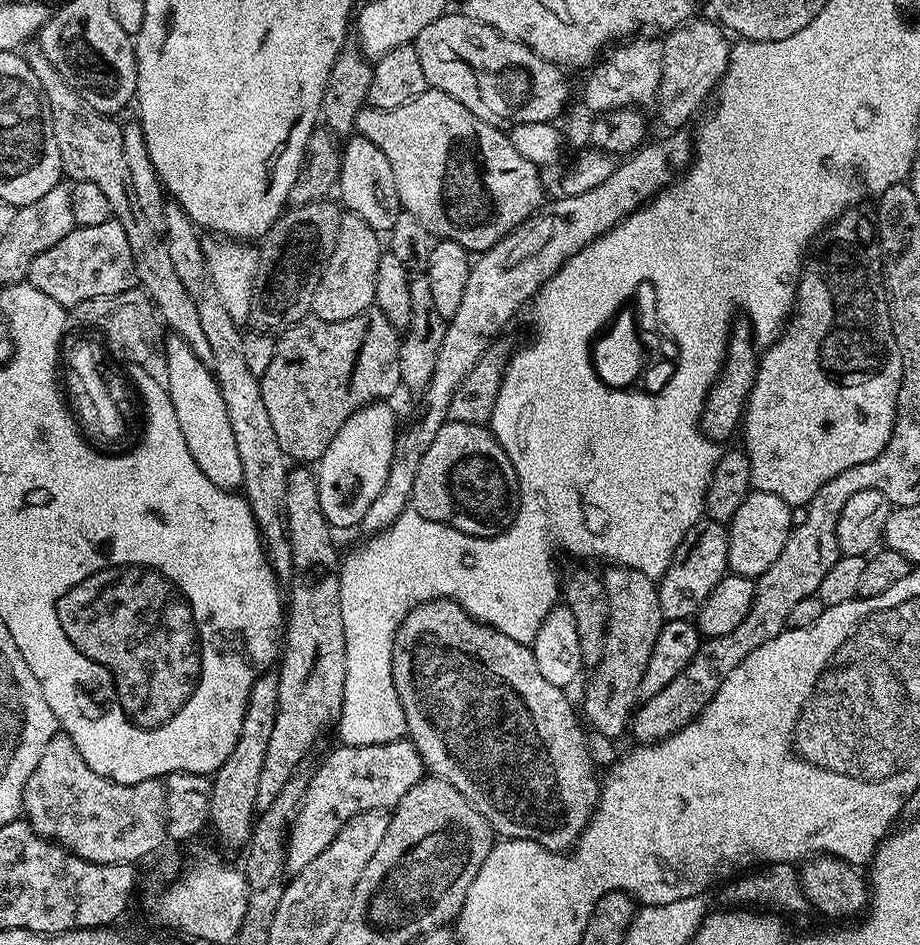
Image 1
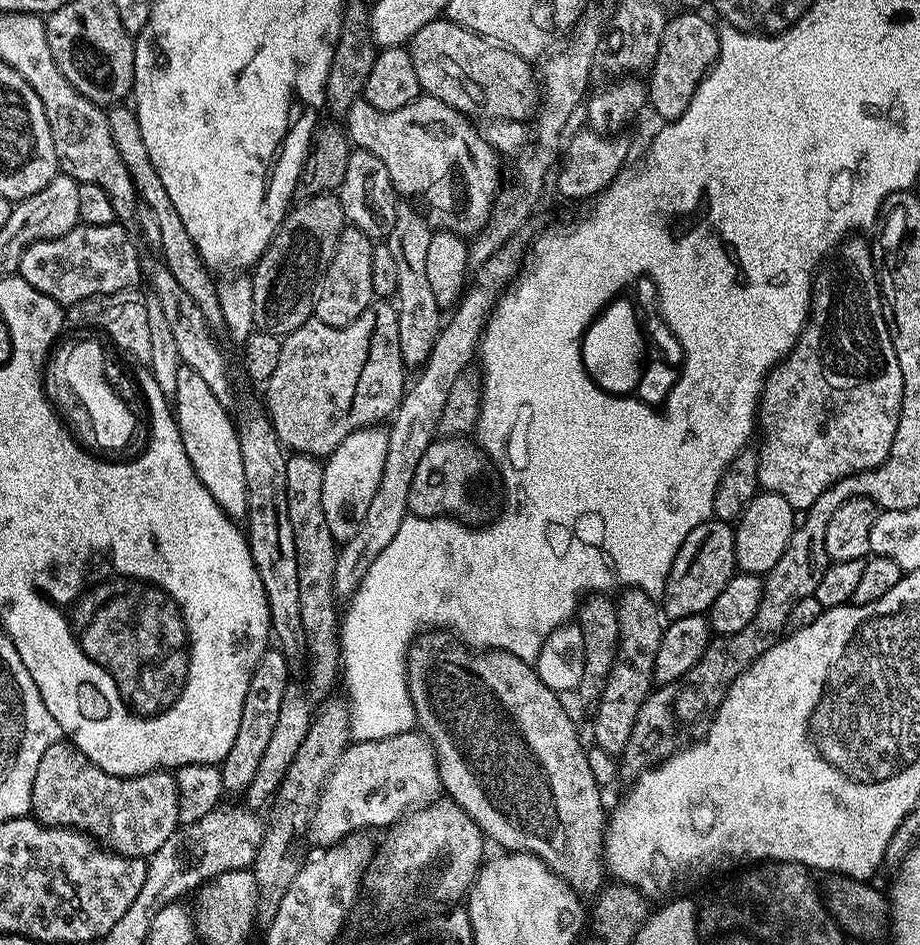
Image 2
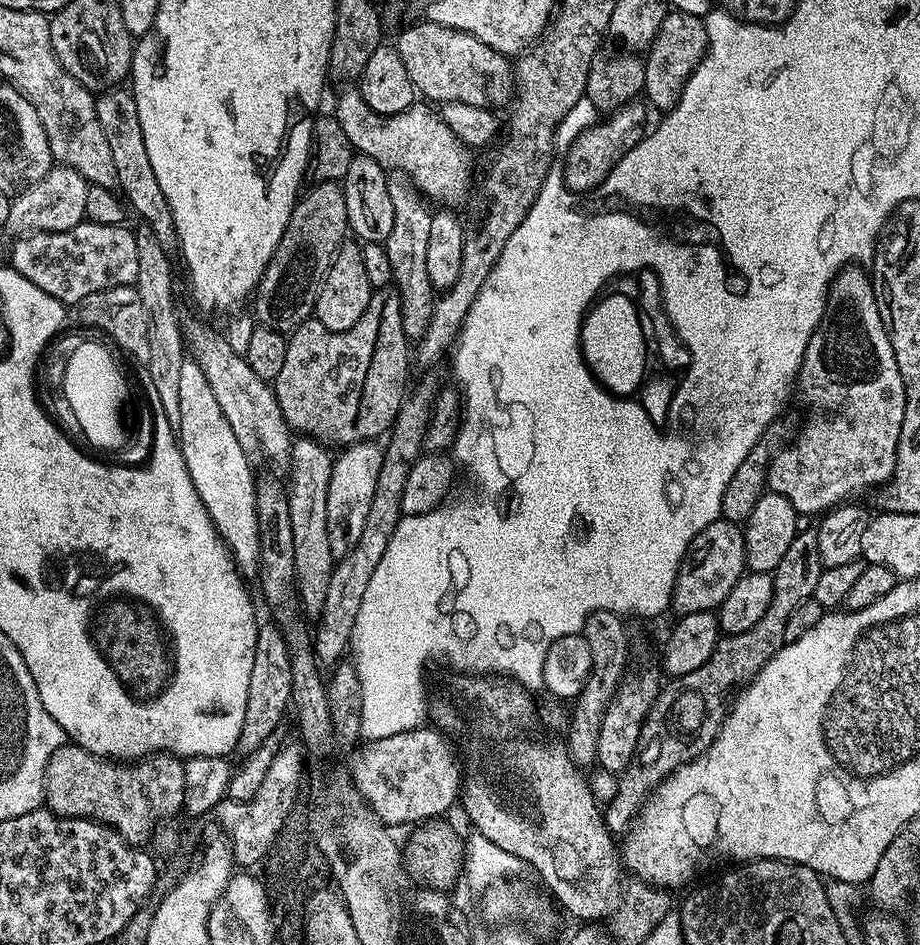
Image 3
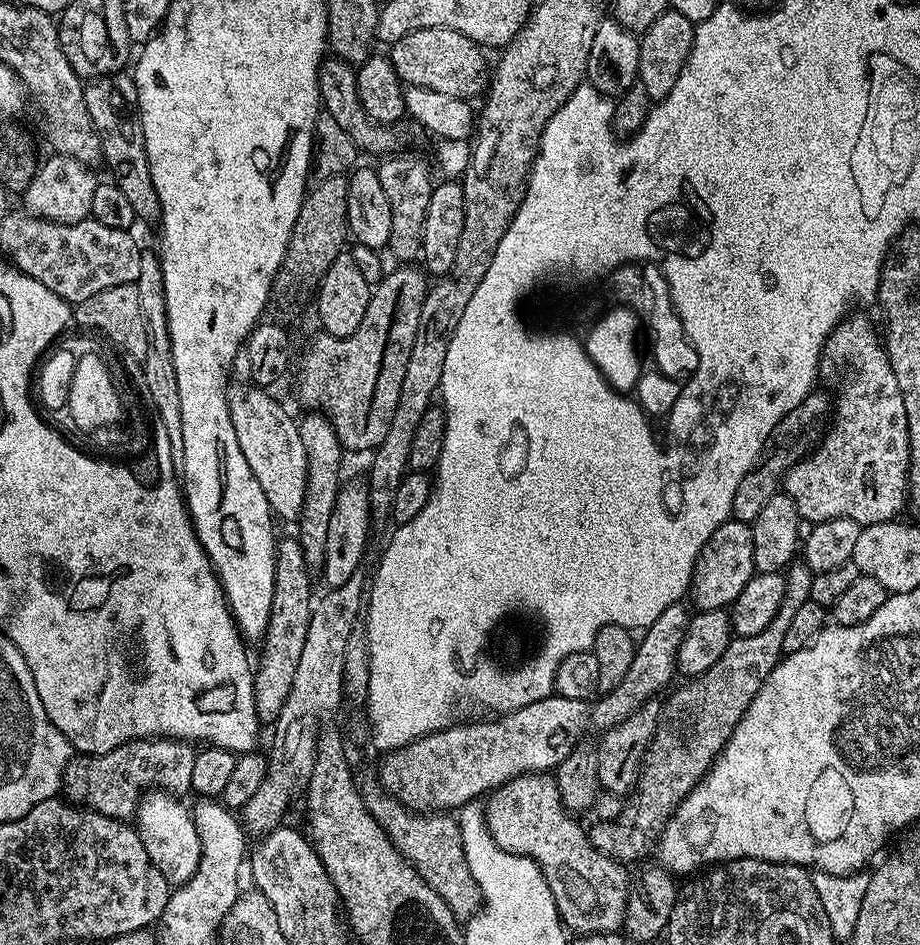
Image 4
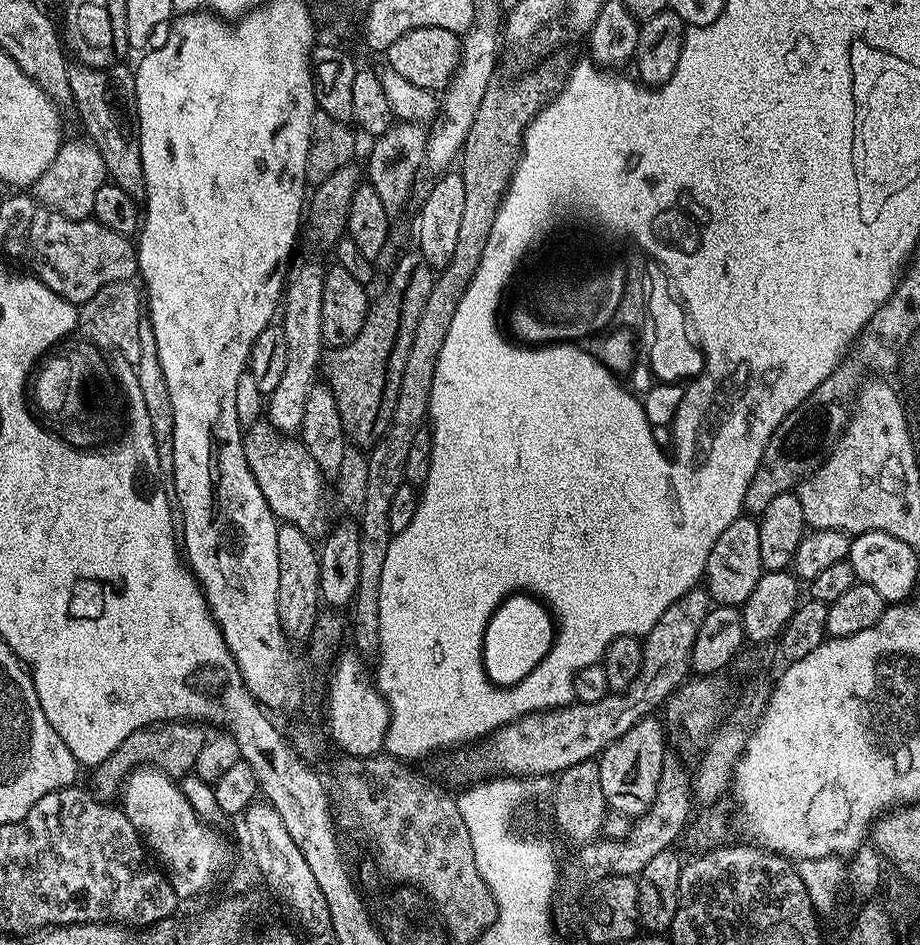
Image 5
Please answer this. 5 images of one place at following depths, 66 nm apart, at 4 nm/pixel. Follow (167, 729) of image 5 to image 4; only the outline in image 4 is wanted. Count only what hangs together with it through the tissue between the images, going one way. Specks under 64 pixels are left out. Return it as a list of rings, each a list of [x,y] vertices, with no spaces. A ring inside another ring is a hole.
[[[175,738],[131,740],[109,752],[76,754],[64,768],[62,792],[77,806],[128,822],[136,815],[140,797],[149,790],[163,790],[169,794],[187,793],[192,787],[196,754],[197,749],[189,741]]]

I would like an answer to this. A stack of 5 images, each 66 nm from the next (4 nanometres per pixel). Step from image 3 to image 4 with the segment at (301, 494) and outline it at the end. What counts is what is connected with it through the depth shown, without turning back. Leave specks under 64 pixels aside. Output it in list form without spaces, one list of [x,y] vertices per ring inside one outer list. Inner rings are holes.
[[[308,410],[303,413],[304,417],[299,417],[298,423],[300,433],[302,434],[302,446],[306,450],[306,458],[308,459],[308,485],[306,486],[306,498],[304,505],[300,511],[298,527],[298,539],[302,546],[302,554],[306,558],[309,569],[320,570],[324,567],[324,555],[326,554],[326,534],[328,533],[328,523],[330,522],[330,514],[332,507],[336,501],[336,496],[342,487],[340,481],[340,459],[346,456],[345,449],[340,447],[340,439],[334,430],[334,426],[328,421],[327,416],[319,410]]]

